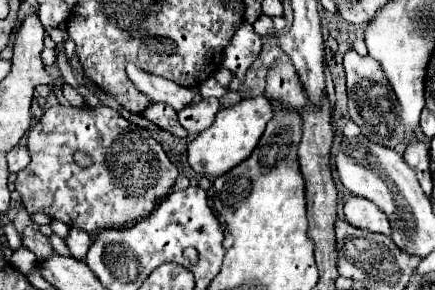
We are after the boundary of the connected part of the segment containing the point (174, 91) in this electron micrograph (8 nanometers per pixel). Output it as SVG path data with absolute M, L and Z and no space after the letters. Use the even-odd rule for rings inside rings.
M129 63L129 67L127 67L127 75L135 83L135 87L141 93L145 93L151 101L167 103L175 111L181 111L183 107L193 103L193 99L199 95L197 87L195 89L179 87L173 81L167 81L163 77L157 77L157 75L151 75L151 73L141 73L133 63Z

